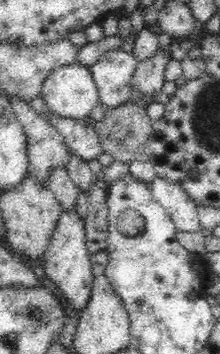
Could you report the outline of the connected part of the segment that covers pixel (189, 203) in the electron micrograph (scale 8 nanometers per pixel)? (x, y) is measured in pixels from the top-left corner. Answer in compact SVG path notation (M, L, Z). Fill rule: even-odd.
M159 175L148 185L153 198L168 212L178 231L200 230L202 226L198 219L199 205L179 185L168 182Z

